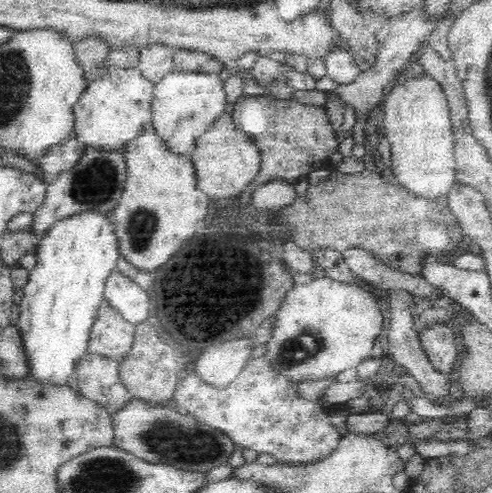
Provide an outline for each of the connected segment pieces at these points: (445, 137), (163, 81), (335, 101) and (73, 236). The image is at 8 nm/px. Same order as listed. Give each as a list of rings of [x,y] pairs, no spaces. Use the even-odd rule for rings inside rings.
[[[426,73],[392,87],[383,99],[384,132],[391,150],[395,180],[428,199],[446,195],[455,179],[455,148],[447,94],[436,77]]]
[[[173,71],[155,82],[151,102],[151,127],[154,134],[173,154],[190,155],[197,138],[206,132],[224,112],[227,102],[218,75]]]
[[[328,89],[324,91],[326,102],[323,105],[329,124],[335,129],[335,135],[340,141],[340,152],[344,156],[350,156],[354,142],[353,128],[357,121],[357,114],[352,103],[349,103],[336,91]]]
[[[98,208],[68,213],[41,234],[32,255],[35,263],[25,278],[17,322],[30,357],[30,374],[66,383],[73,374],[73,362],[87,350],[88,331],[104,283],[120,258],[114,225]]]

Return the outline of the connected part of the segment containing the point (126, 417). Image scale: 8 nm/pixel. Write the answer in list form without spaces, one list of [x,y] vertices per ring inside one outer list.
[[[133,399],[112,415],[113,445],[152,464],[172,464],[191,470],[210,470],[228,464],[235,443],[224,433],[172,406],[148,405]]]

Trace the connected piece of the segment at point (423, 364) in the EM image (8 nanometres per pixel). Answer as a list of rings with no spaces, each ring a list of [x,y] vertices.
[[[392,290],[391,295],[387,298],[391,304],[390,312],[392,313],[387,336],[391,358],[407,368],[409,374],[412,374],[414,378],[418,380],[424,392],[428,392],[428,395],[440,396],[440,393],[445,393],[445,378],[442,372],[437,371],[433,367],[433,364],[429,361],[419,343],[418,332],[412,329],[413,325],[409,308],[414,304],[414,302],[412,302],[413,297],[416,296],[412,296],[405,291],[395,292]]]

